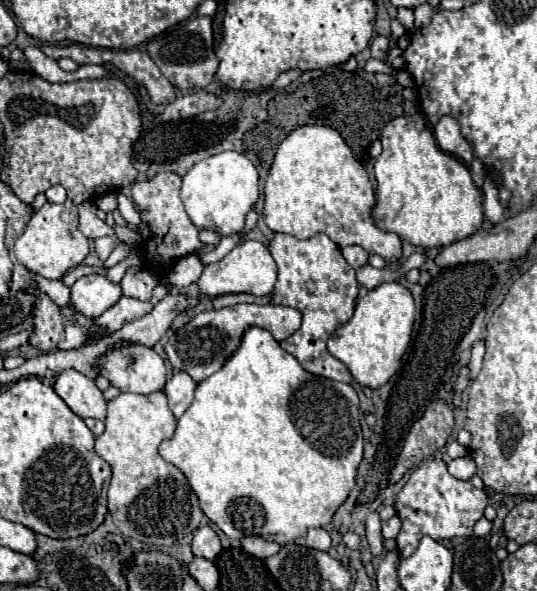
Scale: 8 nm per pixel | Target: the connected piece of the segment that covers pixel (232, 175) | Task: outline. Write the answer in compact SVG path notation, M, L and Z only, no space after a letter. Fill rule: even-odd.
M225 151L213 157L199 161L187 175L181 185L181 201L191 223L197 229L215 229L219 235L241 233L245 217L259 197L259 175L255 165L241 153Z

